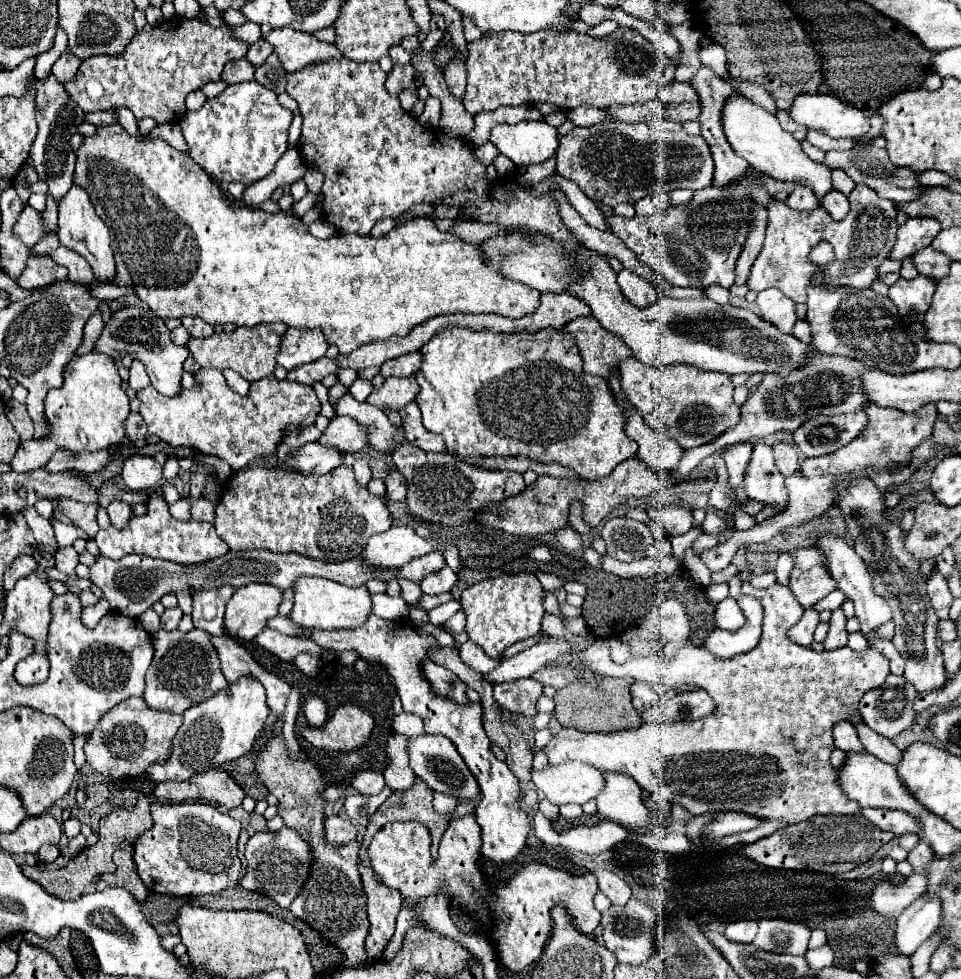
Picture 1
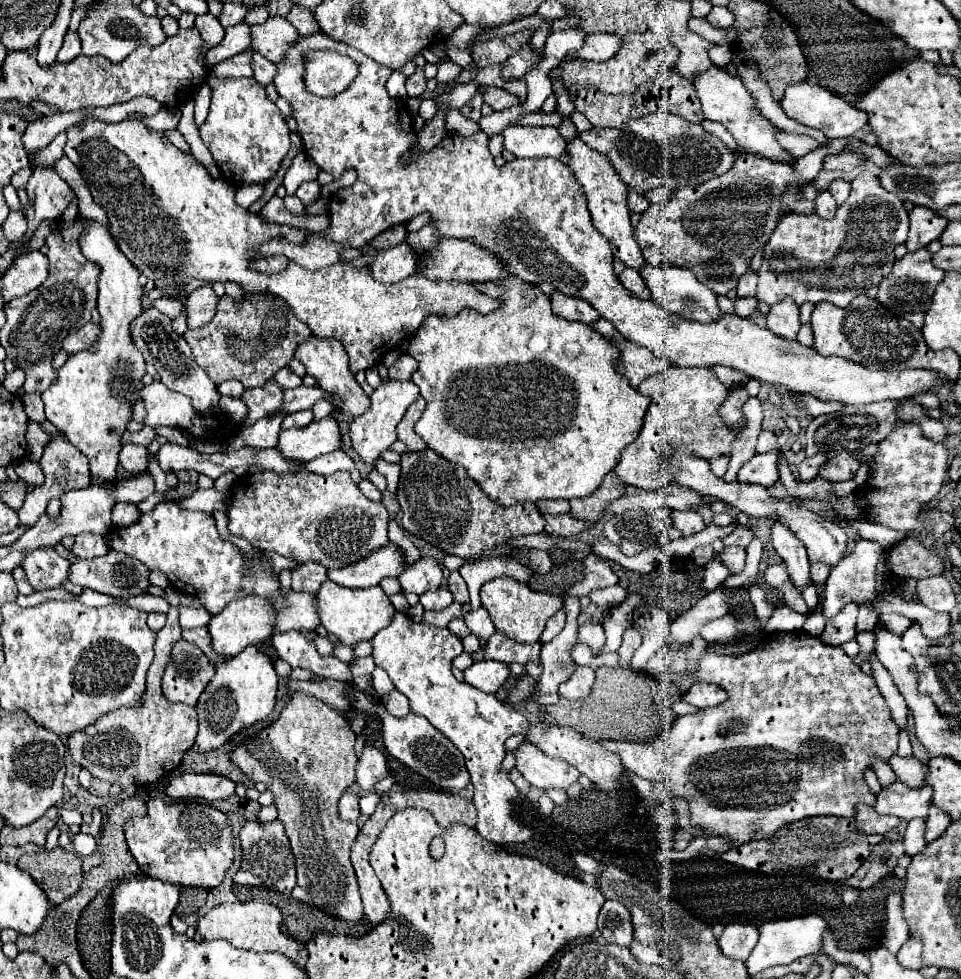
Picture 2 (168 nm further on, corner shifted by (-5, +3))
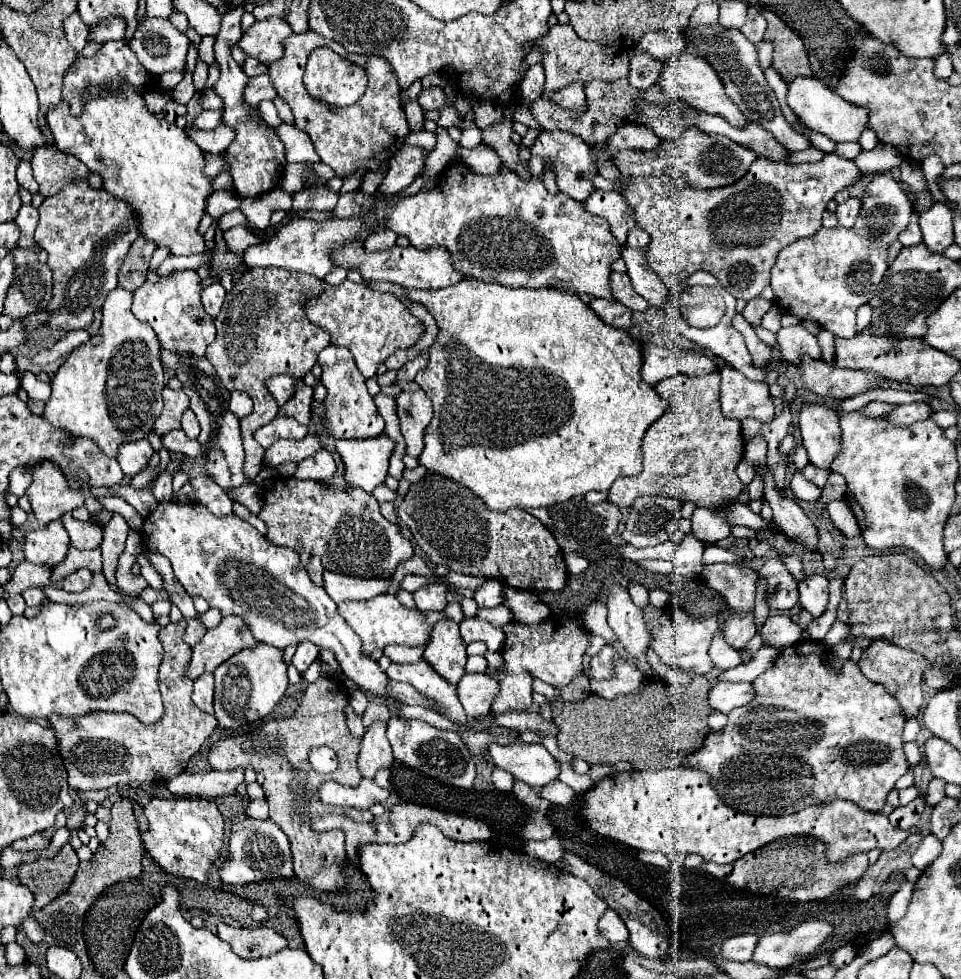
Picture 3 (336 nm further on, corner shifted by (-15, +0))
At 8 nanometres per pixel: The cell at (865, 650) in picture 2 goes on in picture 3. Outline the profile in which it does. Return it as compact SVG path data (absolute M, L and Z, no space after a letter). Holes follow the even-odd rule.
M873 640L863 650L863 656L859 660L859 668L869 680L881 682L889 690L889 694L893 694L899 700L899 706L901 706L905 718L917 716L919 708L923 706L923 688L921 688L921 676L925 670L923 656L919 656L917 652L899 648L887 640Z

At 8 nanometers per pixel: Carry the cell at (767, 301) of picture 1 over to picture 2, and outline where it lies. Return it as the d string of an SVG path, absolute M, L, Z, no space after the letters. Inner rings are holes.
M779 301L771 307L767 315L767 329L775 335L795 341L799 333L801 321L799 321L799 307L793 305L793 301Z

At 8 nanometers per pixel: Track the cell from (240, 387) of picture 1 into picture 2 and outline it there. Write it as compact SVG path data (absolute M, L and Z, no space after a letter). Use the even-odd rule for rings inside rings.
M225 381L219 385L219 393L221 395L227 395L227 397L241 397L243 393L243 385L239 381Z

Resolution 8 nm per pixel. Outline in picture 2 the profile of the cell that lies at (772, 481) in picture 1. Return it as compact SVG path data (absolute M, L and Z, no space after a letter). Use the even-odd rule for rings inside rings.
M773 523L771 543L773 543L773 549L777 551L777 555L787 565L787 573L789 573L789 579L793 581L795 589L799 593L803 593L809 585L813 585L813 579L809 575L809 559L805 553L805 545L801 545L801 541L793 539L793 535L789 533L789 529L785 529L785 525Z

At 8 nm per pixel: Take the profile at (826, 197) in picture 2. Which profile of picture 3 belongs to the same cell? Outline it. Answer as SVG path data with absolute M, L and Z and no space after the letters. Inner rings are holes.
M849 198L847 202L839 204L837 210L835 210L835 216L839 220L839 226L843 228L851 228L857 214L859 214L859 208L861 208L861 200L859 198Z

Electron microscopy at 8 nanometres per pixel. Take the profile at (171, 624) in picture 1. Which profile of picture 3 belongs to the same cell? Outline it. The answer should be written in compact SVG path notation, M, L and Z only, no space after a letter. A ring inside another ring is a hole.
M185 620L167 624L159 632L159 640L163 644L163 662L159 668L159 688L165 704L165 714L155 724L139 724L135 716L131 714L115 714L115 712L91 712L77 718L63 718L53 714L49 720L53 724L53 730L59 738L59 752L65 760L65 768L69 772L69 786L75 790L101 790L109 786L117 786L121 782L167 782L173 776L179 776L187 762L199 752L203 742L213 734L217 728L217 720L213 714L201 712L191 702L193 692L193 680L187 678L187 664L191 662L191 646L183 640L183 628L187 628Z

